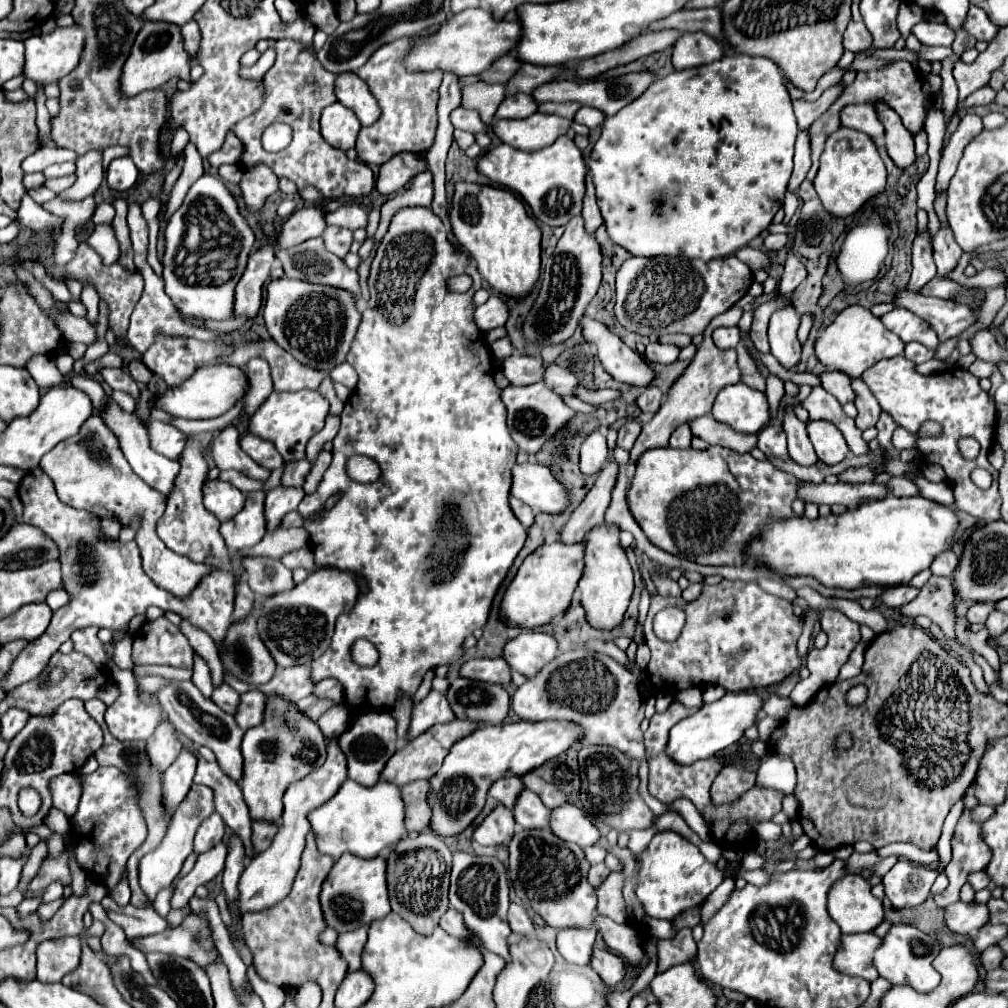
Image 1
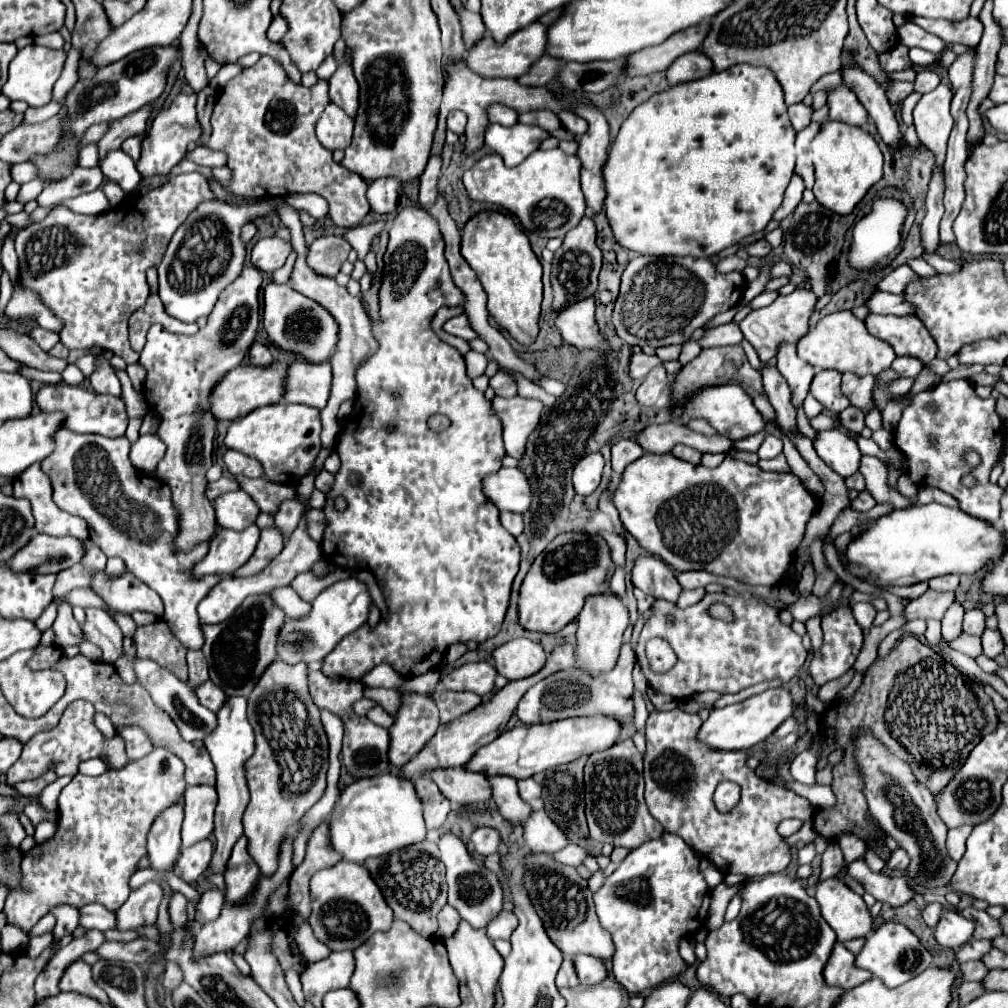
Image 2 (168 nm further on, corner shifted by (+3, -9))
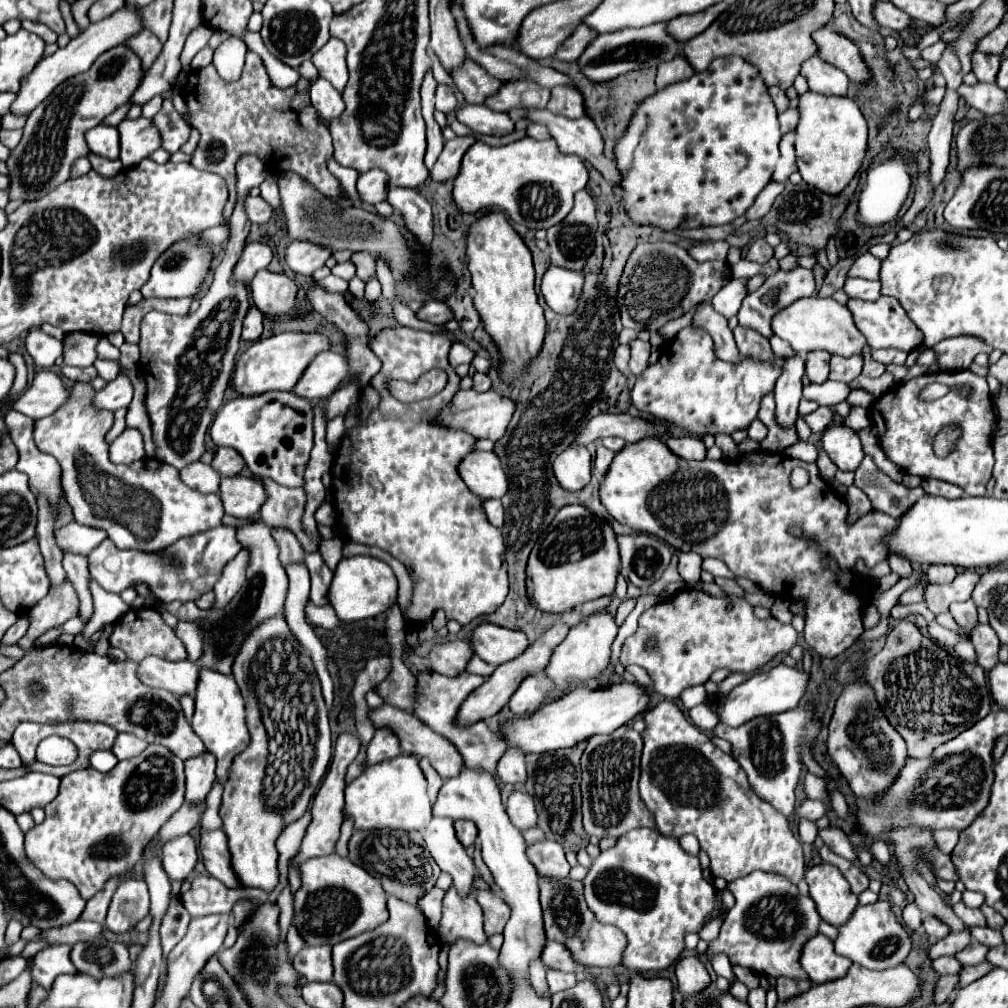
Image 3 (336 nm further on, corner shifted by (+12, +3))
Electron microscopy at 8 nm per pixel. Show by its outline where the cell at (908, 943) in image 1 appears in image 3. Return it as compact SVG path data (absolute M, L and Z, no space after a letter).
M882 900L868 904L868 906L858 906L854 910L852 918L838 930L840 930L840 934L834 940L836 954L846 956L852 962L862 964L864 968L870 968L870 970L888 970L888 968L904 964L904 960L908 958L908 952L912 948L912 940L910 940L908 932L896 920L890 904L882 902Z

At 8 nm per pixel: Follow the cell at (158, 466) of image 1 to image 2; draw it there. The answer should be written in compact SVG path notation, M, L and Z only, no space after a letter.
M65 382L43 384L35 396L35 402L41 412L61 412L65 416L63 428L69 428L77 434L101 434L101 436L117 438L117 436L125 434L127 420L129 420L125 402L121 398L95 394L91 390L85 390L81 386L69 386Z

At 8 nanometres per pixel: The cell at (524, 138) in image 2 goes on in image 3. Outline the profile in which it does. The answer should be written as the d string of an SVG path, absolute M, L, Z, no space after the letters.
M466 104L456 112L458 120L466 124L474 134L488 136L506 136L514 132L514 122L504 112L492 112L490 108L478 104Z

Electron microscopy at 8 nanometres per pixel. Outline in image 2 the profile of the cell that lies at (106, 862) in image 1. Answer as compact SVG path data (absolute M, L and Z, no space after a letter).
M155 748L145 760L129 762L123 770L101 776L83 776L77 774L61 790L61 810L57 812L57 832L43 844L35 844L29 852L23 852L23 888L21 892L11 892L5 900L5 918L7 924L29 932L39 918L43 918L53 906L69 904L81 908L81 904L97 902L115 912L129 896L129 878L135 874L139 860L147 854L147 832L153 820L169 806L175 806L183 800L185 778L183 762L165 748Z

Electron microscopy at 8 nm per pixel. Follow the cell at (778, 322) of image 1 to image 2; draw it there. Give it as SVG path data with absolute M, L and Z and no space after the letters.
M781 344L777 352L777 368L791 388L791 404L801 408L805 396L809 394L809 384L815 376L815 368L797 356L795 344Z

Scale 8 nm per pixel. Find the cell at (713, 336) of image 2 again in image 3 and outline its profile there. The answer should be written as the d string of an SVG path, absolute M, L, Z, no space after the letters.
M732 278L714 298L712 298L712 306L716 308L716 312L720 312L724 318L732 318L736 316L736 312L740 310L740 304L746 296L746 290L744 290L744 284L746 280L736 280Z

